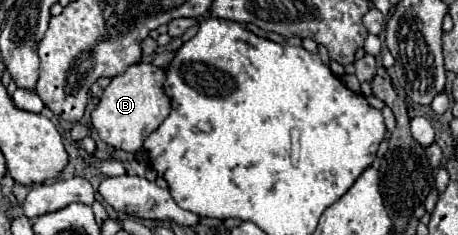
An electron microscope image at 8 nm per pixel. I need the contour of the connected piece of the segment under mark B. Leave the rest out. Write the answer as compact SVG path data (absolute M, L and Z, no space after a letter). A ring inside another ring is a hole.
M146 62L132 64L124 74L114 76L102 92L98 106L92 110L92 128L96 128L100 140L118 150L138 152L146 136L170 114L170 100L162 92L162 82L164 70Z

